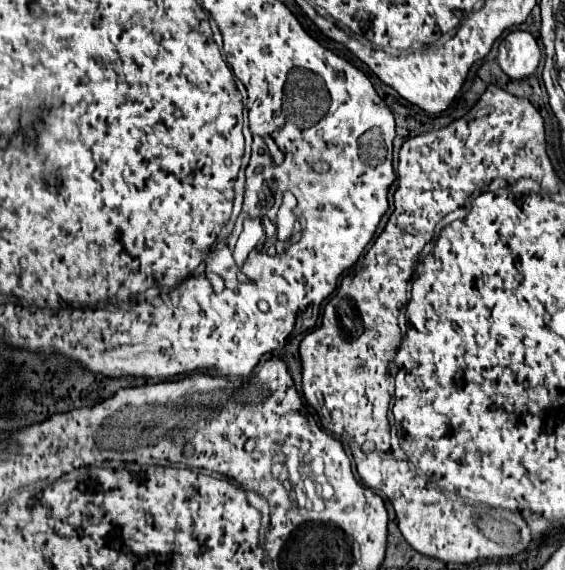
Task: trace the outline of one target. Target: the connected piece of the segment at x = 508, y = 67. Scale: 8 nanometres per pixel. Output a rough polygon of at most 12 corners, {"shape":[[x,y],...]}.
{"shape":[[511,31],[499,45],[505,75],[523,81],[539,65],[541,49],[527,31]]}

